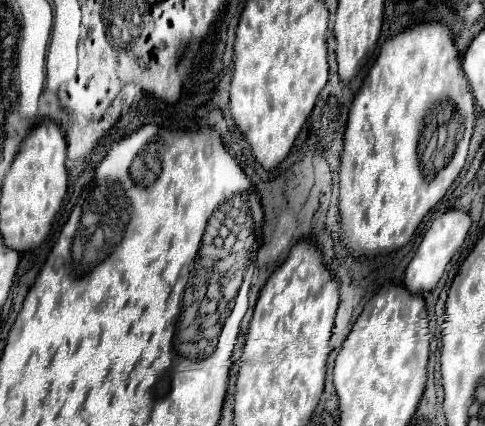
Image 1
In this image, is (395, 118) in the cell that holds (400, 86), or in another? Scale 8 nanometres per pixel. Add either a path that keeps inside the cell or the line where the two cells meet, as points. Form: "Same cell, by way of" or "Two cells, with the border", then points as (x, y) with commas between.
Same cell, by way of (399, 107)

